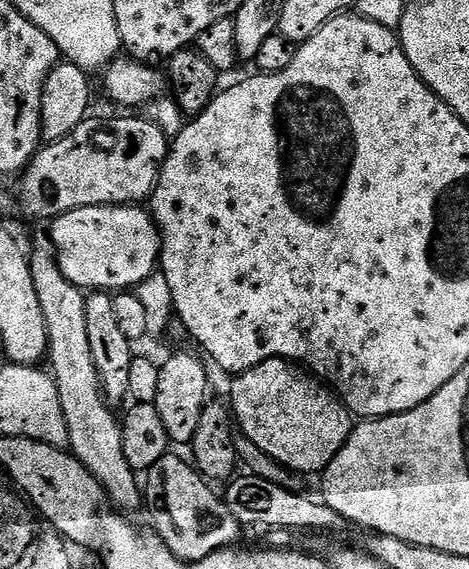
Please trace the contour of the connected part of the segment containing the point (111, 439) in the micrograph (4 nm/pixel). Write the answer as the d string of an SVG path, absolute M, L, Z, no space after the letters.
M44 234L33 242L30 247L30 259L28 261L32 277L34 278L34 291L38 294L38 302L42 306L42 318L46 318L46 330L48 331L48 355L47 363L53 380L58 386L58 402L62 406L62 414L68 431L67 447L73 456L84 463L86 470L98 478L100 485L104 487L112 506L122 514L133 514L142 508L142 484L136 481L137 469L126 462L126 450L124 449L124 429L118 416L115 416L113 405L108 403L98 378L98 366L94 366L94 358L90 354L90 337L86 331L86 296L58 266L56 251L52 245L51 235Z

